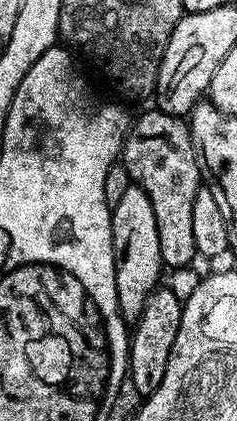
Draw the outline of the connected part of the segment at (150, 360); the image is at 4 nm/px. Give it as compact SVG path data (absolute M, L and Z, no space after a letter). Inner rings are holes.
M159 286L154 289L154 292L148 298L148 302L144 302L144 310L142 315L138 317L136 323L132 328L132 335L128 340L128 384L131 384L136 391L139 392L139 397L145 398L151 396L155 390L160 387L160 382L164 379L164 369L168 366L168 354L172 354L172 342L176 342L176 330L180 330L180 318L182 317L182 305L184 303L183 297L177 296L170 288L165 288L165 286Z

